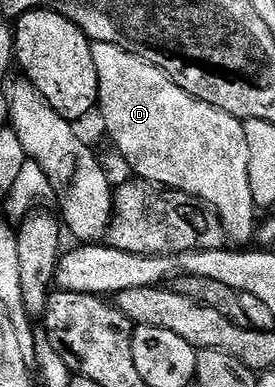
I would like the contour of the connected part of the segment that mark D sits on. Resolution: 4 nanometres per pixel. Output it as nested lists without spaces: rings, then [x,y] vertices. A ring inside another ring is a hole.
[[[92,43],[91,53],[93,54],[93,66],[95,67],[95,77],[99,80],[99,103],[97,105],[98,115],[103,115],[103,124],[107,127],[107,132],[111,135],[113,143],[119,147],[121,155],[127,159],[127,164],[132,168],[134,175],[141,180],[147,180],[151,184],[158,184],[164,190],[173,192],[184,192],[186,196],[191,196],[194,200],[202,202],[213,213],[216,220],[223,227],[224,237],[228,241],[231,240],[232,245],[243,246],[247,239],[257,230],[257,219],[255,220],[255,212],[257,205],[253,202],[253,196],[249,190],[249,172],[247,166],[247,143],[245,142],[245,132],[243,130],[243,121],[235,116],[225,114],[221,110],[217,110],[213,106],[209,106],[205,102],[201,102],[197,98],[193,98],[185,90],[181,90],[163,73],[160,68],[153,66],[149,62],[145,62],[141,58],[137,58],[132,52],[126,52],[124,48],[118,48],[112,44],[96,44]]]

